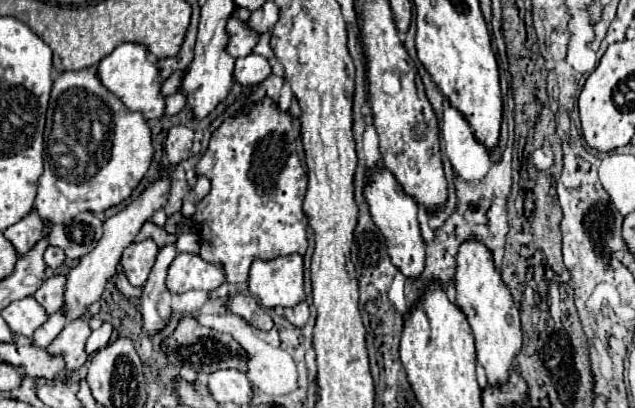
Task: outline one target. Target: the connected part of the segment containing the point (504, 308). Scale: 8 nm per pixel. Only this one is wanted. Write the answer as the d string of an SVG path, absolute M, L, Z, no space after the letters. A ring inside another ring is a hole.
M467 239L457 251L457 305L467 315L469 325L473 329L477 361L483 365L489 385L501 385L509 377L509 369L513 359L521 349L521 323L519 323L519 307L515 305L507 283L493 263L491 251L487 251L485 243L477 239Z

